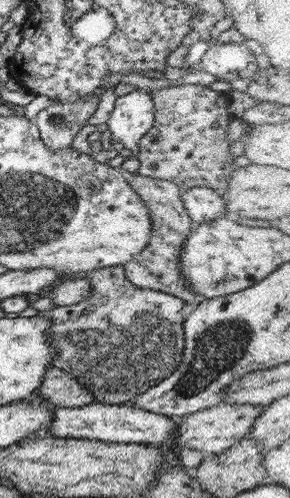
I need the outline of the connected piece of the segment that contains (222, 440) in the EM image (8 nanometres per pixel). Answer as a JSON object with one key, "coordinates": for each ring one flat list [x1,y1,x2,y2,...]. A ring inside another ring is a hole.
{"coordinates":[[223,403,193,412,175,420,178,428,176,428,173,448,175,451,191,448,191,450,199,451,203,456,218,455,237,442,247,442,250,438,250,428,261,413,263,413,261,406]]}

